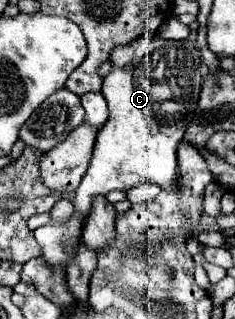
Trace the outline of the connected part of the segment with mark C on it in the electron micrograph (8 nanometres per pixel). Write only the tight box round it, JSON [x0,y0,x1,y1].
[35,33,201,269]

